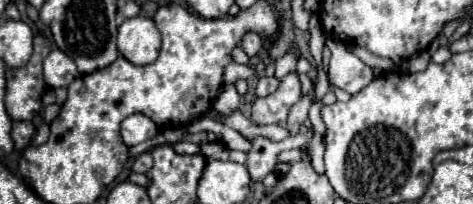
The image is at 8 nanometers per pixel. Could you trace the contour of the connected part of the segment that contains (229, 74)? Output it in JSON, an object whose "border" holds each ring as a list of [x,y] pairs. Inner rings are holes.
{"border":[[[232,62],[232,64],[228,64],[228,68],[226,68],[226,72],[224,72],[224,82],[234,84],[236,80],[240,80],[240,78],[248,80],[250,76],[254,76],[254,70],[252,70],[250,66],[242,66],[242,64]]]}

